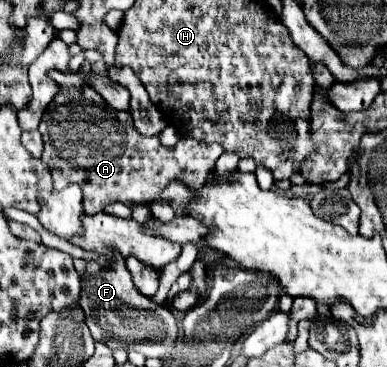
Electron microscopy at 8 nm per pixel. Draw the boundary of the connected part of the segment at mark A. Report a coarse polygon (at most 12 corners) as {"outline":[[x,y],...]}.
{"outline":[[132,119],[42,121],[54,189],[82,185],[94,215],[200,185],[220,143],[176,147]]}

